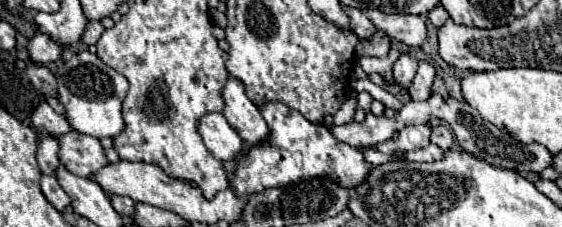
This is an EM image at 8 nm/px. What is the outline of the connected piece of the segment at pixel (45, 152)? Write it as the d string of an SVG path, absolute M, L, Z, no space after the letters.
M44 135L38 143L36 159L38 159L40 171L44 175L56 175L58 165L60 165L60 161L58 161L58 139L50 137L50 135Z

